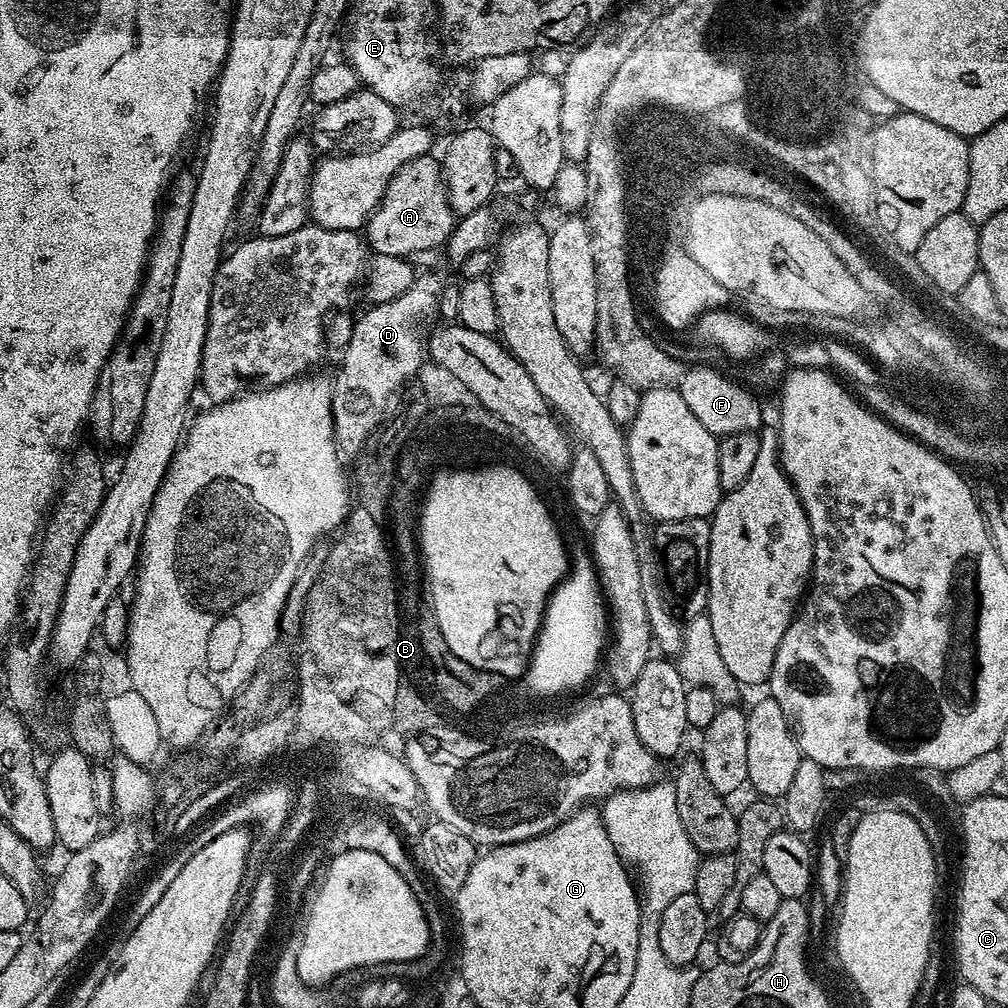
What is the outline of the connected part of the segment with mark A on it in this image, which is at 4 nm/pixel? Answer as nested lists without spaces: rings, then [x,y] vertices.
[[[435,155],[419,156],[406,166],[402,166],[390,178],[390,186],[386,186],[386,194],[382,194],[380,204],[372,211],[366,225],[366,243],[375,255],[394,255],[415,258],[419,252],[428,252],[431,248],[447,245],[450,234],[456,226],[457,215],[452,211],[448,201],[448,190],[444,180],[442,164]]]

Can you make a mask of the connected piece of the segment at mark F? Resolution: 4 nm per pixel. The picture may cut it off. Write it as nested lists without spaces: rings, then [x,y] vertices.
[[[689,367],[678,381],[678,390],[682,398],[686,398],[686,406],[690,406],[694,418],[698,418],[698,422],[702,422],[702,426],[706,426],[706,430],[710,430],[710,434],[717,438],[739,432],[756,432],[761,427],[757,393],[751,387],[723,376],[716,368],[702,367]]]

